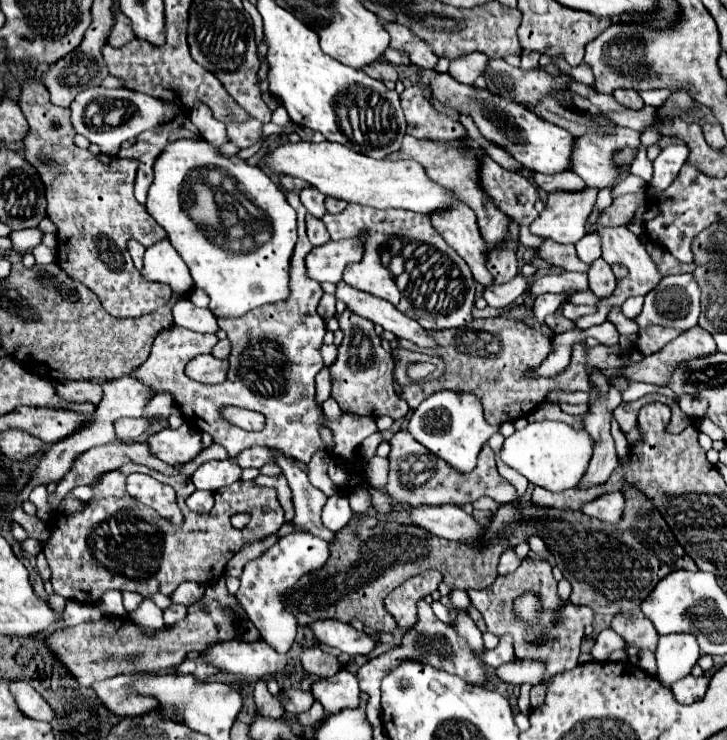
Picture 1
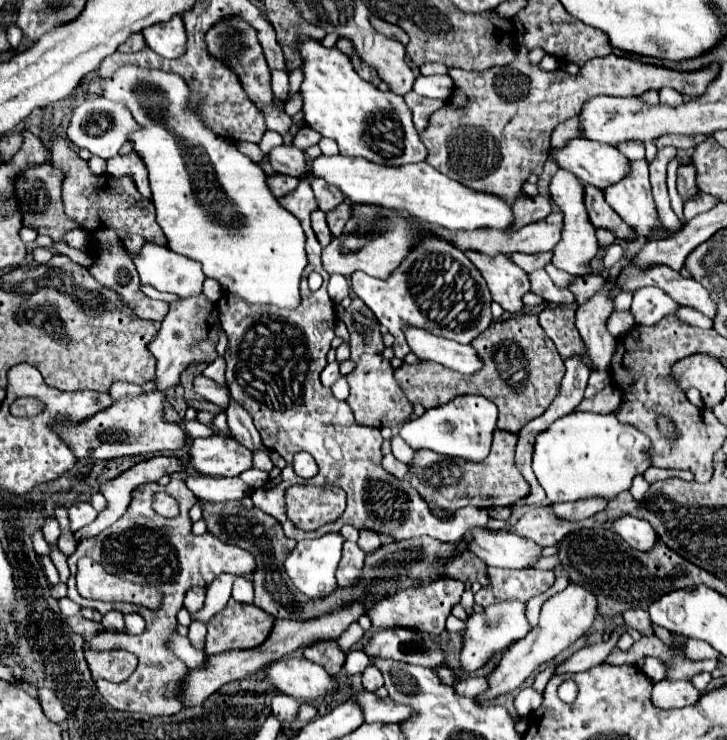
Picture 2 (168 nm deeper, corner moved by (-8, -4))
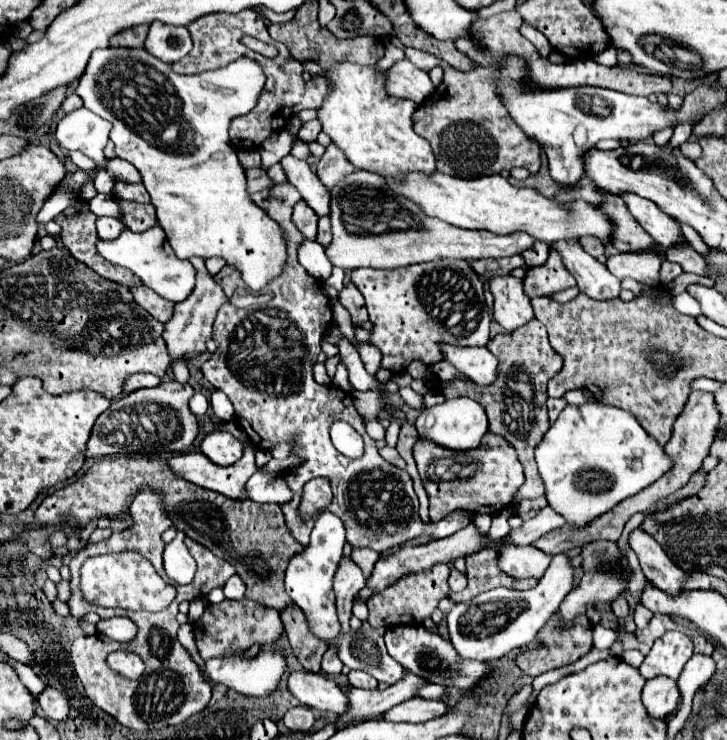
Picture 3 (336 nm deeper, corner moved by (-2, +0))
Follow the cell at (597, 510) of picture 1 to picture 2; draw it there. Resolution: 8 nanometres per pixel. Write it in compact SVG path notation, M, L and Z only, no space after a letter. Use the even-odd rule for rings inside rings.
M623 514L615 520L613 532L617 532L629 546L637 548L637 550L651 550L651 546L655 544L655 530L649 522L645 522L643 518L631 516L631 514Z

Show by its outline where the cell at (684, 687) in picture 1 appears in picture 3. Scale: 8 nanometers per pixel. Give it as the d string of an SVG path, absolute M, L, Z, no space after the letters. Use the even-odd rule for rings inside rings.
M667 676L651 678L643 688L643 704L653 718L663 720L665 716L671 716L677 710L679 698L681 694L677 690L677 682Z

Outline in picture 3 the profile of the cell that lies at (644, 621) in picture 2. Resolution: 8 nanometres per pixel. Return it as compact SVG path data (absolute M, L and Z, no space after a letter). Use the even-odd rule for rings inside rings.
M625 596L615 598L615 600L611 602L611 608L613 608L613 614L615 614L617 618L625 618L625 616L629 614L629 604L627 604Z

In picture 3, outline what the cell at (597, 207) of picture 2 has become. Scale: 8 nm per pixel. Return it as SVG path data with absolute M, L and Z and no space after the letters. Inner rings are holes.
M605 192L605 204L599 206L609 218L613 218L613 248L617 252L643 252L657 250L657 242L639 226L639 222L629 214L625 202L617 194Z

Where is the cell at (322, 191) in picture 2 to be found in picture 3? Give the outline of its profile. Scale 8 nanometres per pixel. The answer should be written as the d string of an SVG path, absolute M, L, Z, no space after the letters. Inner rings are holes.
M331 142L327 146L327 152L323 154L323 158L319 160L317 176L321 178L321 182L327 188L333 188L337 182L341 182L345 178L345 174L351 174L353 170L355 170L353 164L349 164L345 154L341 154L341 150L337 150L337 146L333 146L333 142Z

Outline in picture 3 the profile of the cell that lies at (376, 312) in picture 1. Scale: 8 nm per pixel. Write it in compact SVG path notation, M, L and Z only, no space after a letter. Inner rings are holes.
M443 344L443 354L447 356L447 362L451 362L459 372L469 376L475 384L489 386L497 380L497 358L481 346L471 348L459 348Z

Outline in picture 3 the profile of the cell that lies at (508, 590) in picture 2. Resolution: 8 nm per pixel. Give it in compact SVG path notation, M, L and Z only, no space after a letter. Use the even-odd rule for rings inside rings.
M501 548L485 549L485 552L477 552L471 554L467 558L467 588L461 592L451 592L447 594L447 598L451 598L453 602L469 602L473 600L477 594L497 588L497 586L505 586L505 588L533 588L537 584L537 580L517 580L509 574L505 574L503 570L499 570L497 565L497 556Z

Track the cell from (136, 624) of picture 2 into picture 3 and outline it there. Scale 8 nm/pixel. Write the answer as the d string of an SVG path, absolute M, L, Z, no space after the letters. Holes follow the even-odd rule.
M109 618L97 622L97 632L117 642L129 642L137 634L137 626L129 618Z

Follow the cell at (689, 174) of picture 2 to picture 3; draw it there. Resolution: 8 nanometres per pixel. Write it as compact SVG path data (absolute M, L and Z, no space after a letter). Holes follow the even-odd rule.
M687 141L681 144L679 149L687 158L691 158L691 160L695 160L697 156L701 156L702 154L702 148L698 141Z

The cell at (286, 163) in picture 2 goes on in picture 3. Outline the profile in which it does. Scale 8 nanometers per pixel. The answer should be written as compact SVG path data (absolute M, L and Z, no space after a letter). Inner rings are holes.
M291 154L281 160L281 166L289 178L289 182L299 190L301 198L317 212L317 216L329 216L331 194L325 190L317 174L309 168L305 160L297 160Z

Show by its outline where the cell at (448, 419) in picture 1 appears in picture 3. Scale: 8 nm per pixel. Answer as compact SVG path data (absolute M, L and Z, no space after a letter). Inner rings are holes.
M455 398L455 400L445 400L439 406L425 408L421 416L415 422L419 438L433 440L445 448L451 450L471 450L481 444L481 438L487 432L487 416L481 404L477 404L471 398Z

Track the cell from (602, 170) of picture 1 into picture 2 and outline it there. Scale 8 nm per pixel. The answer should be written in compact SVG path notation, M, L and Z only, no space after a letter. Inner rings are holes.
M633 160L631 172L603 190L607 204L629 224L637 228L639 236L647 236L651 228L661 226L651 196L649 170L645 160Z

